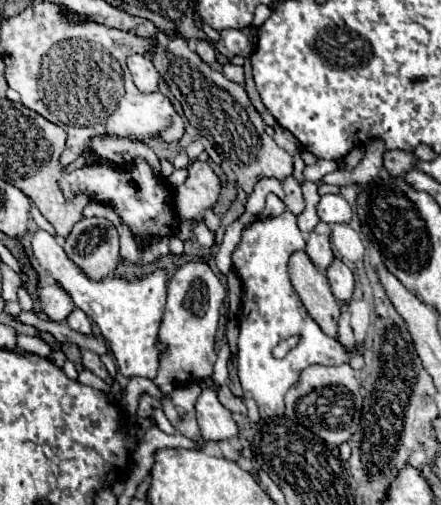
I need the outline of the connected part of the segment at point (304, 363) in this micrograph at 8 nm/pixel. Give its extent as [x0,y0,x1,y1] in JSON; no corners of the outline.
[232,211,364,419]

